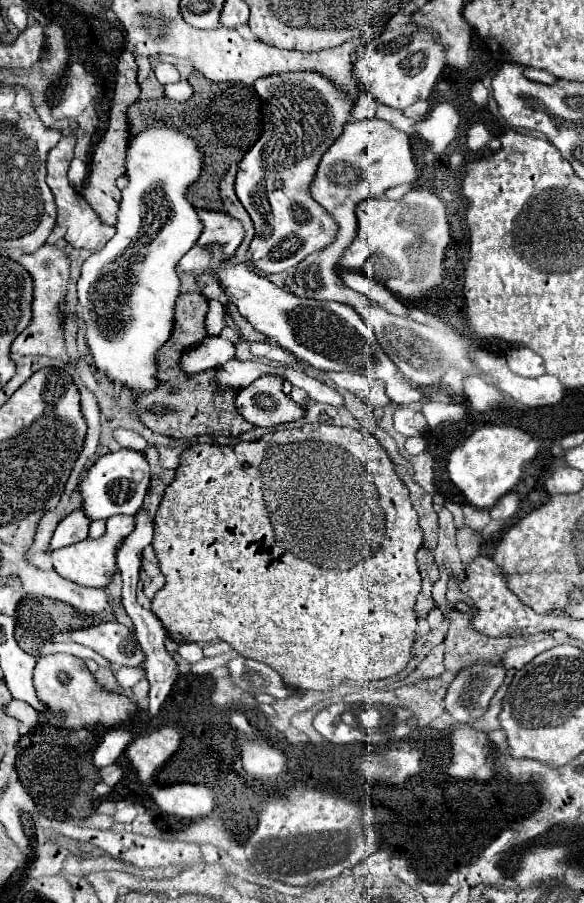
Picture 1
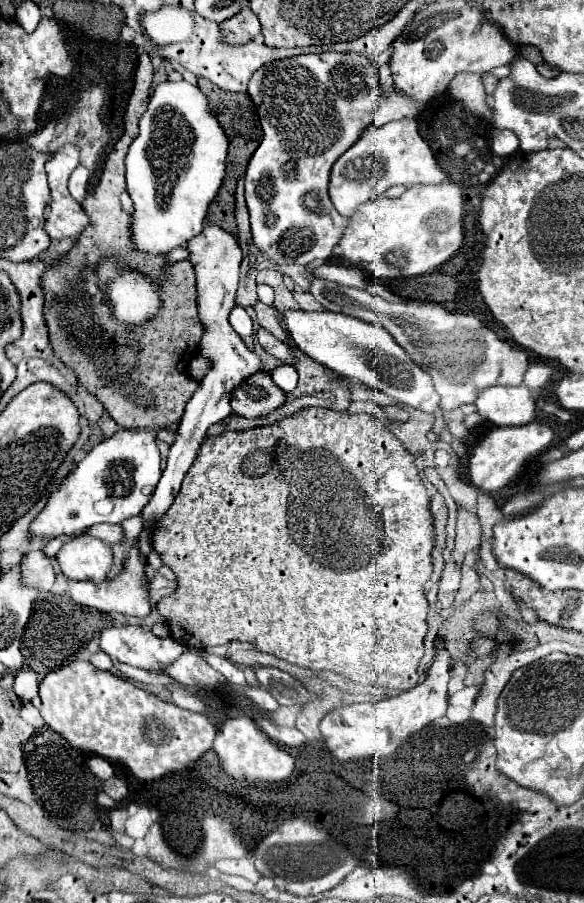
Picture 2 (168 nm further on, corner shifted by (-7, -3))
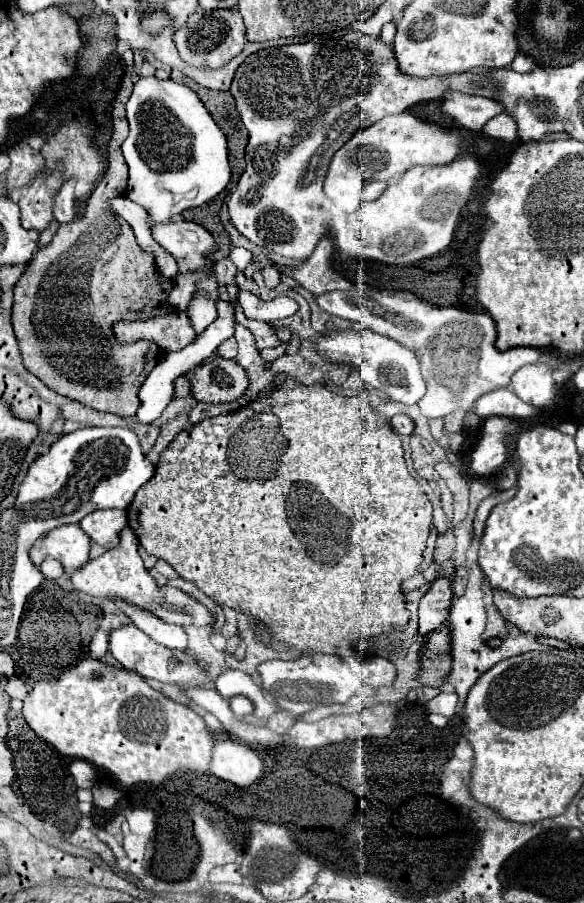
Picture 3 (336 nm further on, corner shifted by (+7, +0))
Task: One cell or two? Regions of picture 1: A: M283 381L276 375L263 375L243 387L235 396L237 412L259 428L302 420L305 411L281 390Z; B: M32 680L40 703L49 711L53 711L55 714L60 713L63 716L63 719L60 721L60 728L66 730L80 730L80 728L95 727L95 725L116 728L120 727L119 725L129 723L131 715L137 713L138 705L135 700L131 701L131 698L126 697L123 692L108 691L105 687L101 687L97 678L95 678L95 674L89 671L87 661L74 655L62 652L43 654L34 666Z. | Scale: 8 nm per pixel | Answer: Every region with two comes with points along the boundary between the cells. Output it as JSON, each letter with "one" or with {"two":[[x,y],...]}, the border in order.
{"A":"one","B":"one"}

